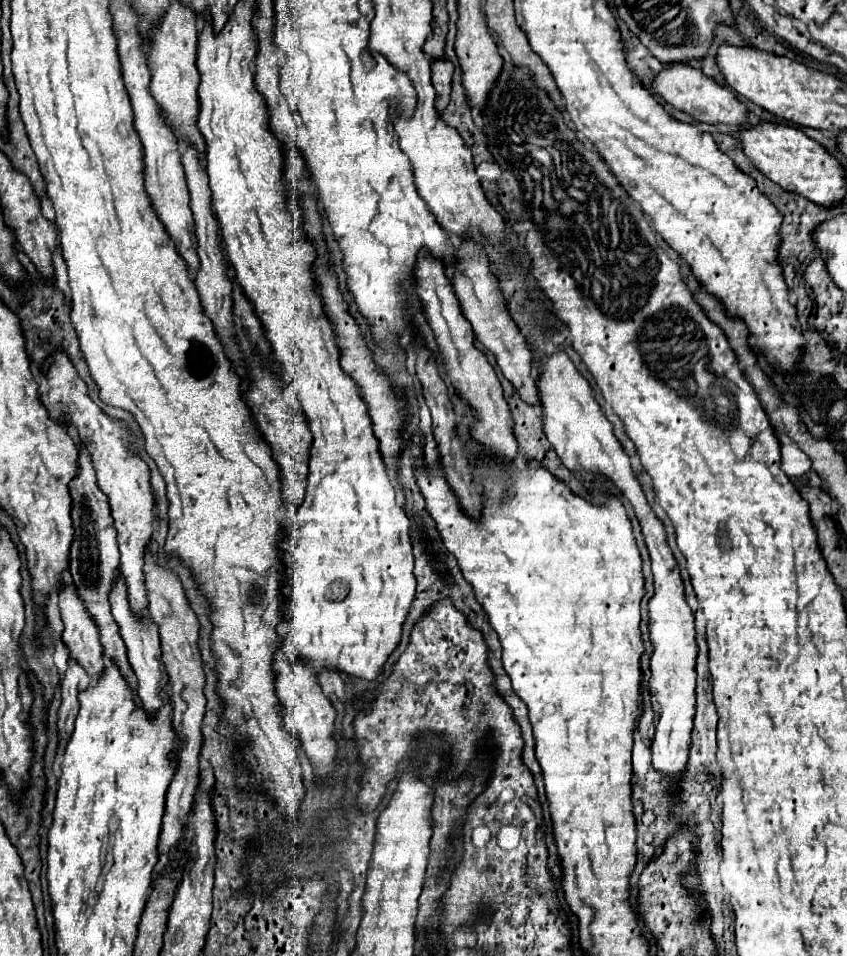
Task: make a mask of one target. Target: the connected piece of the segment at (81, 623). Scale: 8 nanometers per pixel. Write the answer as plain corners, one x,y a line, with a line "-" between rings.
72,584
60,588
60,616
64,622
62,642
70,650
70,660
76,660
86,674
96,680
104,672
100,636
96,634
96,626
92,626
92,618
84,614
84,606
80,606
80,598
76,598
76,588

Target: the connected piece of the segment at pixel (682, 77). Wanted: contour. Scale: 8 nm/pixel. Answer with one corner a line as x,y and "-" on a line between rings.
672,64
664,68
656,78
654,78
654,92
672,108
682,110
684,114
692,116
696,122
706,122
706,124
726,124
726,126
736,126
736,128
748,128
748,110
746,106
736,98
736,94
730,88
724,88
716,84
712,78
708,78
700,68
690,66
690,64

